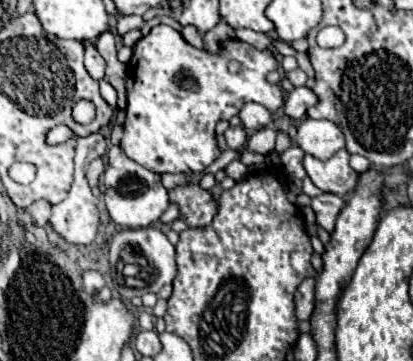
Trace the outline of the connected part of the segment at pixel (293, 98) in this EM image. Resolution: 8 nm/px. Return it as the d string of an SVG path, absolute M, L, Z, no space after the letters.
M306 86L294 88L294 90L286 96L284 112L286 112L286 116L290 116L292 120L300 120L300 118L304 118L306 110L308 110L310 106L314 106L314 104L316 104L316 94L314 94L310 88L306 88Z

